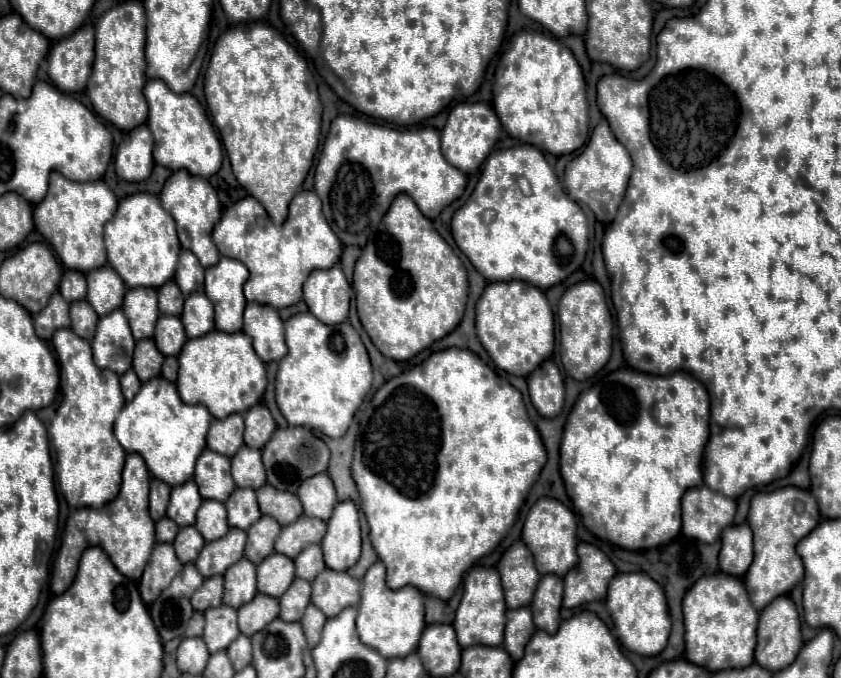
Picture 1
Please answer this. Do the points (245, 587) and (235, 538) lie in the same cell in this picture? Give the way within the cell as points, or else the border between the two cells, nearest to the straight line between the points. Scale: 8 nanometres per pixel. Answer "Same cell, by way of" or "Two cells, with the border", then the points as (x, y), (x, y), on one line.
Two cells, with the border (223, 576), (224, 573), (226, 573), (226, 571), (232, 565), (235, 565), (238, 561), (240, 561), (240, 559), (243, 559), (243, 557)

